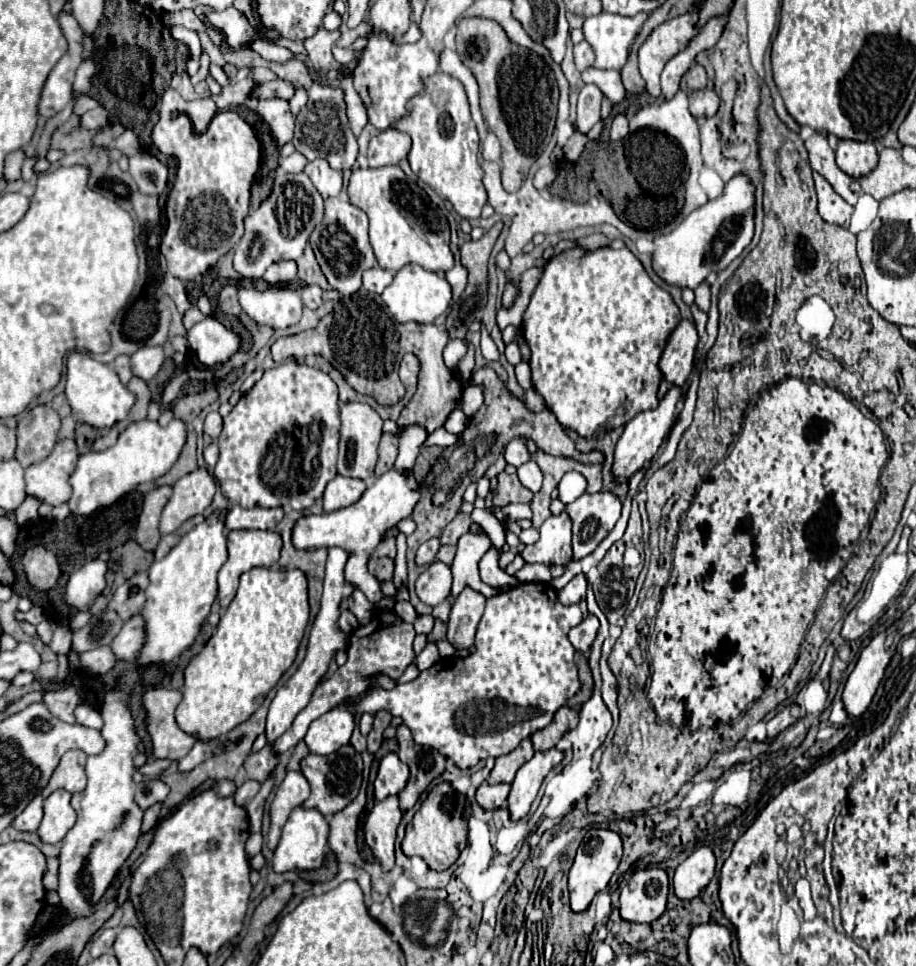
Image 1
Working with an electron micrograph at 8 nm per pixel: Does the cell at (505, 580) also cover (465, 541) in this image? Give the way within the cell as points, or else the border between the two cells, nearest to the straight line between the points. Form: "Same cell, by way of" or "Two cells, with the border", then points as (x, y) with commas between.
Two cells, with the border (490, 541), (489, 549), (481, 558), (478, 567), (480, 570), (481, 580), (485, 584), (488, 584), (489, 586), (498, 587)

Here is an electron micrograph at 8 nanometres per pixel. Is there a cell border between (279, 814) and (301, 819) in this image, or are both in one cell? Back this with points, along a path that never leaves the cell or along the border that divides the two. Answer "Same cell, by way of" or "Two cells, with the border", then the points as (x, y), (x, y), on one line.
Two cells, with the border (273, 851), (279, 843), (283, 826), (289, 814), (295, 808), (302, 807)

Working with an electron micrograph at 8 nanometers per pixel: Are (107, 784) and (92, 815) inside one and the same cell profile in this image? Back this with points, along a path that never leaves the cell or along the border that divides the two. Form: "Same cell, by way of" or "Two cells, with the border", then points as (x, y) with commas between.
Same cell, by way of (102, 800)

